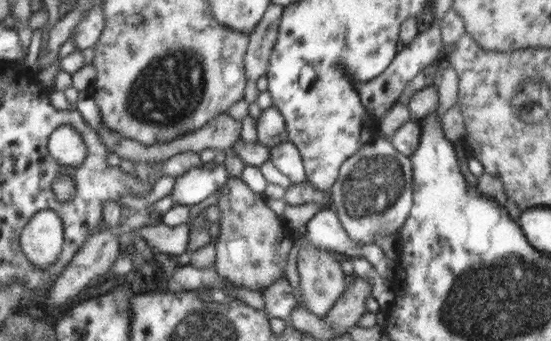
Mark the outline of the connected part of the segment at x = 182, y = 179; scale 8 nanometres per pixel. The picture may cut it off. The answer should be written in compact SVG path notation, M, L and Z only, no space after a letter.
M209 163L191 167L175 177L169 194L174 205L195 205L223 186L227 179L224 165Z

